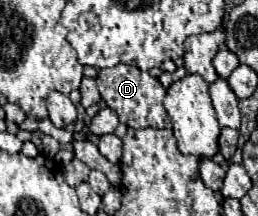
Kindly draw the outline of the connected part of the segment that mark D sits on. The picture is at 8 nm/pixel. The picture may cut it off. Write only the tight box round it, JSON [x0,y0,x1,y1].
[97,65,171,129]

